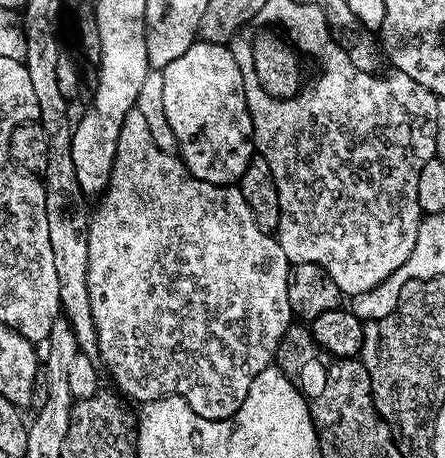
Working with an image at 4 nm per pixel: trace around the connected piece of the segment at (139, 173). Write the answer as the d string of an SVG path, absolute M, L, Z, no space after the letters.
M135 107L129 110L129 114L125 114L125 122L117 138L117 152L113 158L111 177L107 189L101 193L99 202L99 209L92 216L90 213L85 235L89 246L89 306L93 310L97 356L101 364L103 359L102 367L111 371L112 378L119 383L118 391L124 397L132 396L133 399L139 400L138 402L146 402L159 400L163 396L180 396L201 418L228 420L239 409L241 402L245 402L245 394L249 394L253 378L257 378L261 370L272 367L281 338L293 323L287 281L289 261L285 250L281 250L278 239L272 233L257 226L253 210L249 210L243 191L238 186L210 184L198 180L178 155L161 151L149 134L149 126L145 126L141 110Z

